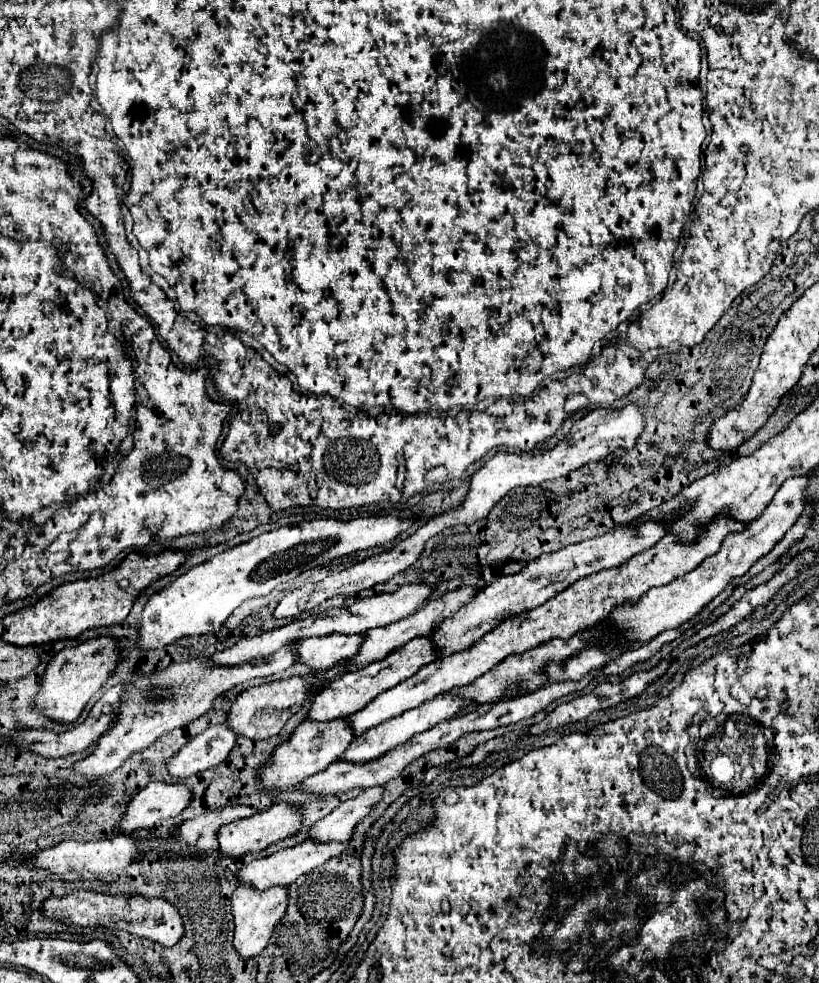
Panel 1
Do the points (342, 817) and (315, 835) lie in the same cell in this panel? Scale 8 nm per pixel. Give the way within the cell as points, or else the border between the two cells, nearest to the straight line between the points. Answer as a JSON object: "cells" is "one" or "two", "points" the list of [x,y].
{"cells":"one","points":[[328,824]]}

